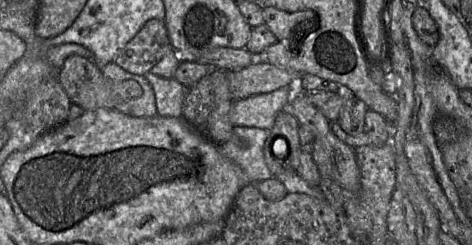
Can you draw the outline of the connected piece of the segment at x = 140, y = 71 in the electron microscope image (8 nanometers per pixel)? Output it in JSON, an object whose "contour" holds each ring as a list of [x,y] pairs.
{"contour":[[[151,19],[116,55],[114,61],[135,75],[145,75],[171,50],[165,21]]]}

